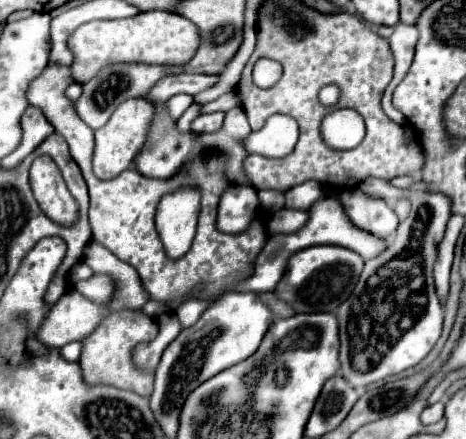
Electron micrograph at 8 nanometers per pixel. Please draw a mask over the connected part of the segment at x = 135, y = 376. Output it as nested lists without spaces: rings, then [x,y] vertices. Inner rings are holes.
[[[140,309],[138,311],[120,311],[118,315],[110,315],[110,319],[102,321],[102,327],[94,331],[94,335],[88,335],[82,339],[82,355],[80,355],[80,367],[84,373],[84,379],[88,385],[98,385],[106,383],[118,389],[126,389],[138,395],[150,395],[152,393],[152,379],[150,375],[134,369],[130,353],[134,345],[142,341],[152,341],[158,335],[158,323],[144,315]]]

